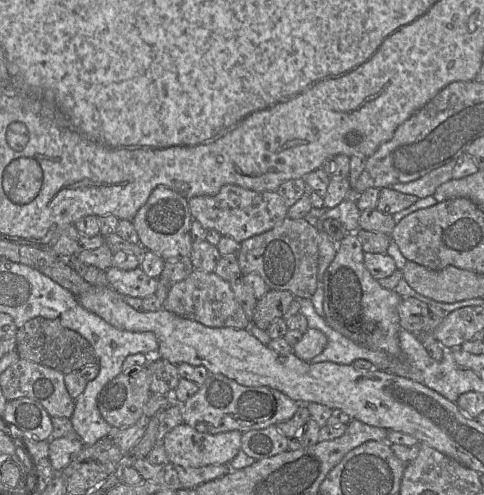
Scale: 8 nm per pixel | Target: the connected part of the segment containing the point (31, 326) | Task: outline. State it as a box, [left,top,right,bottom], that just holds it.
[16,317,98,374]

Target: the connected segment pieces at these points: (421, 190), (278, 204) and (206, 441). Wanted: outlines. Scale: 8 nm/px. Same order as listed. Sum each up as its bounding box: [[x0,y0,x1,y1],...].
[[387,161,456,199],[188,185,287,243],[162,423,242,467]]

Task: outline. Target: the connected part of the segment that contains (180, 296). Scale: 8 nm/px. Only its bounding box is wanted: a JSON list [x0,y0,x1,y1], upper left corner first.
[162,269,251,329]

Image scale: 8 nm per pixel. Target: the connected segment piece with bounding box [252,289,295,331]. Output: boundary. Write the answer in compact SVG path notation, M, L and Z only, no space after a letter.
M270 289L257 301L252 323L267 331L274 321L283 318L294 299L295 296L289 291Z

